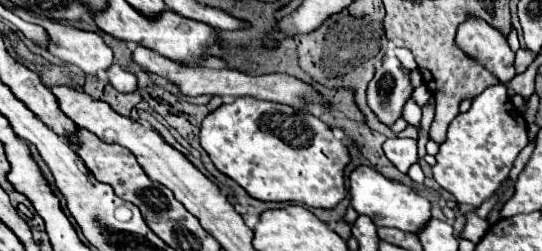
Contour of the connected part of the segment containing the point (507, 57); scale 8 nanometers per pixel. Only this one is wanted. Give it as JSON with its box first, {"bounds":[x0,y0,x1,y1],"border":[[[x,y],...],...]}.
{"bounds":[456,17,514,85],"border":[[[468,17],[458,27],[456,45],[486,65],[486,69],[490,69],[504,85],[514,79],[514,53],[510,51],[508,41],[488,23]]]}

